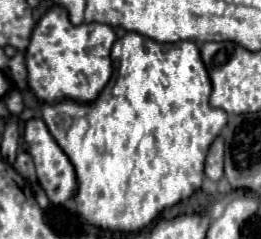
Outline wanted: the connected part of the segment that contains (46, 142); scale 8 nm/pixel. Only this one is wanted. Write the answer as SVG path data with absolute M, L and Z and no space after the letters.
M33 118L25 124L25 142L29 144L29 154L35 162L35 168L37 168L37 178L39 178L39 184L41 188L45 190L47 198L51 200L51 204L55 206L61 206L61 204L67 204L73 200L73 196L77 194L77 176L75 176L75 168L71 164L71 160L67 158L67 154L63 154L61 146L51 138L45 122L41 118Z

